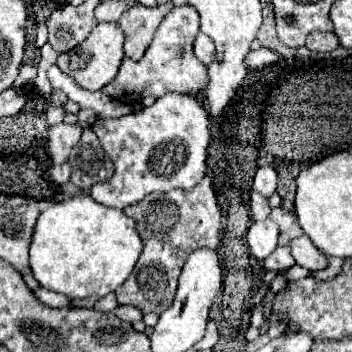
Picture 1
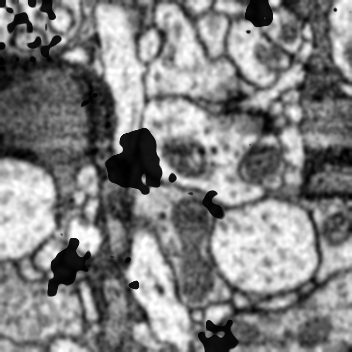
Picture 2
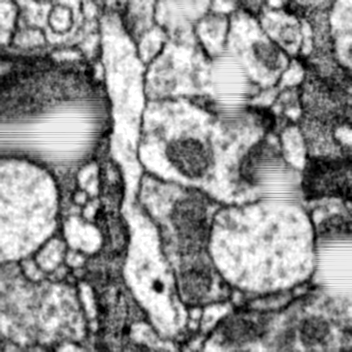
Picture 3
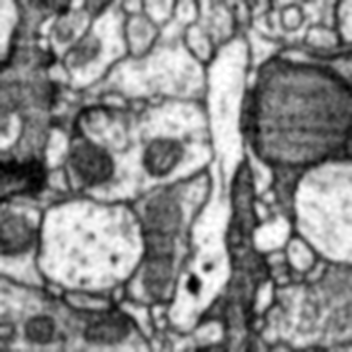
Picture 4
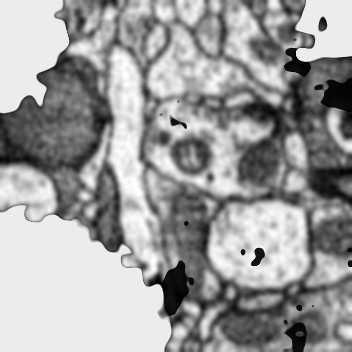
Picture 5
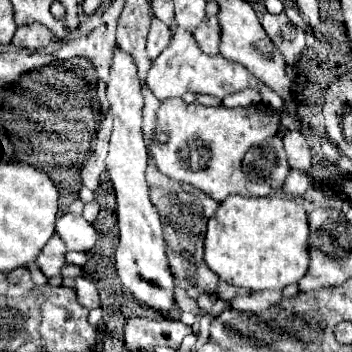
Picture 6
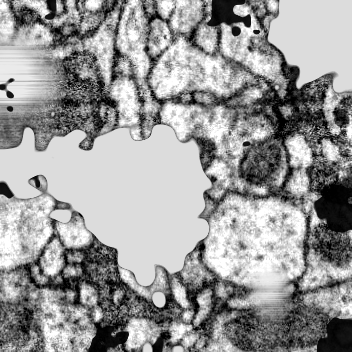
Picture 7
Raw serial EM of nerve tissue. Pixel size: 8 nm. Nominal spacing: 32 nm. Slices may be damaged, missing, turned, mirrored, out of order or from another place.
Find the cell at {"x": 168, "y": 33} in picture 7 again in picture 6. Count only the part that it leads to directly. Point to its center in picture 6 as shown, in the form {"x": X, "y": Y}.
{"x": 160, "y": 36}

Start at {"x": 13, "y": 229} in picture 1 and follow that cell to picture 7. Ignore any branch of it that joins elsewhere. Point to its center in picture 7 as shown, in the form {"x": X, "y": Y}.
{"x": 333, "y": 250}

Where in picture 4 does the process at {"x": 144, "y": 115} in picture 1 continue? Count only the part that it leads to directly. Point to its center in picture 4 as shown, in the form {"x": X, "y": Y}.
{"x": 164, "y": 144}

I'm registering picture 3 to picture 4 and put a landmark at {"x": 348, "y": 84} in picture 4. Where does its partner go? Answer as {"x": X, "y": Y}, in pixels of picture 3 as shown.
{"x": 3, "y": 84}

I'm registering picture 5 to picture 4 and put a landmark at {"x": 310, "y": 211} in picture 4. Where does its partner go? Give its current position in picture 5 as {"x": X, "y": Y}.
{"x": 41, "y": 211}

